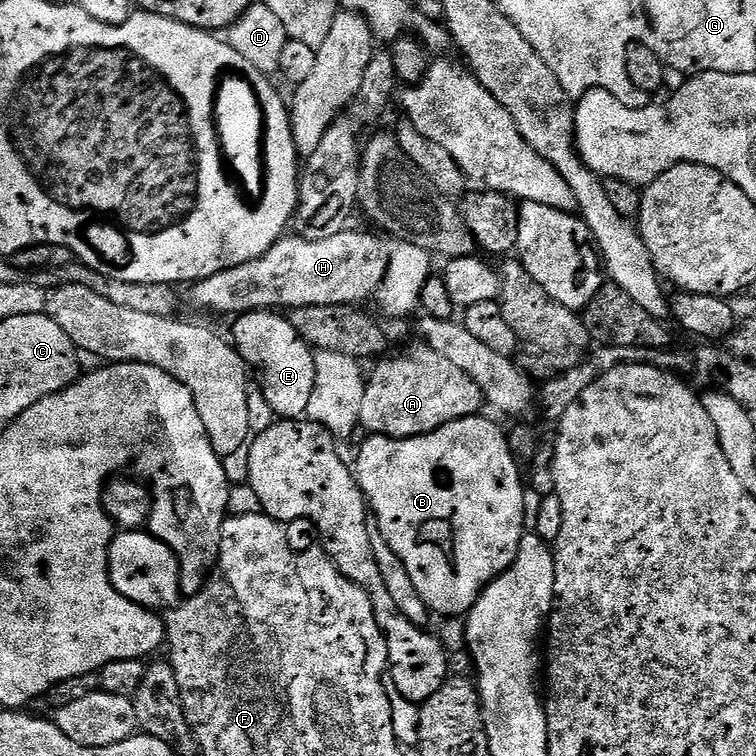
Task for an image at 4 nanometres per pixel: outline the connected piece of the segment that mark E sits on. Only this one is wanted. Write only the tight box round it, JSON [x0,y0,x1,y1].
[230,310,314,420]

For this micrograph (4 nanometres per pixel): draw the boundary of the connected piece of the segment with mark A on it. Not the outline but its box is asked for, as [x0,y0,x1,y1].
[360,343,486,440]

